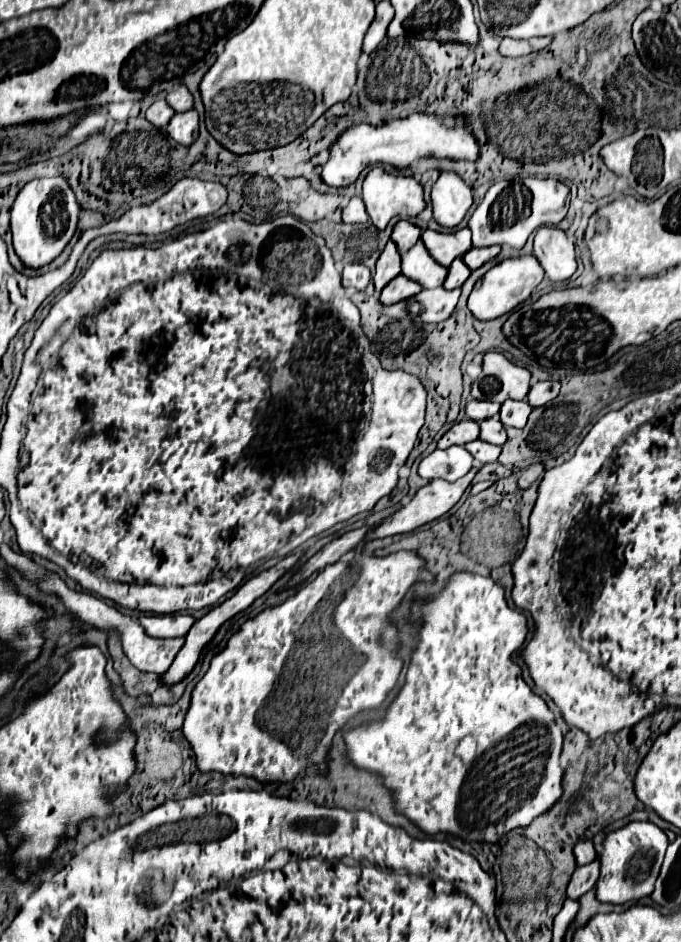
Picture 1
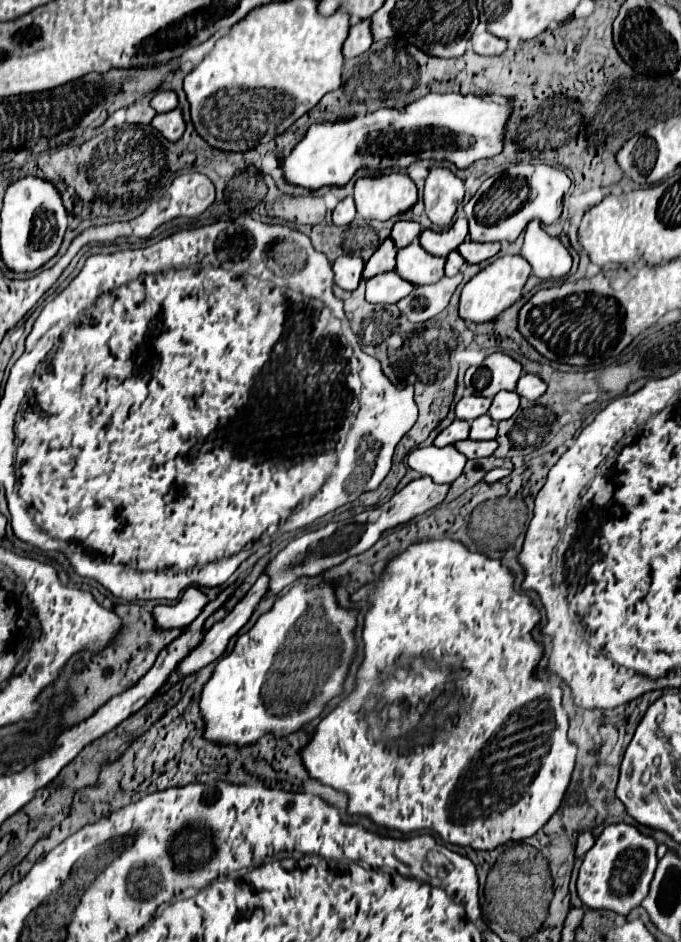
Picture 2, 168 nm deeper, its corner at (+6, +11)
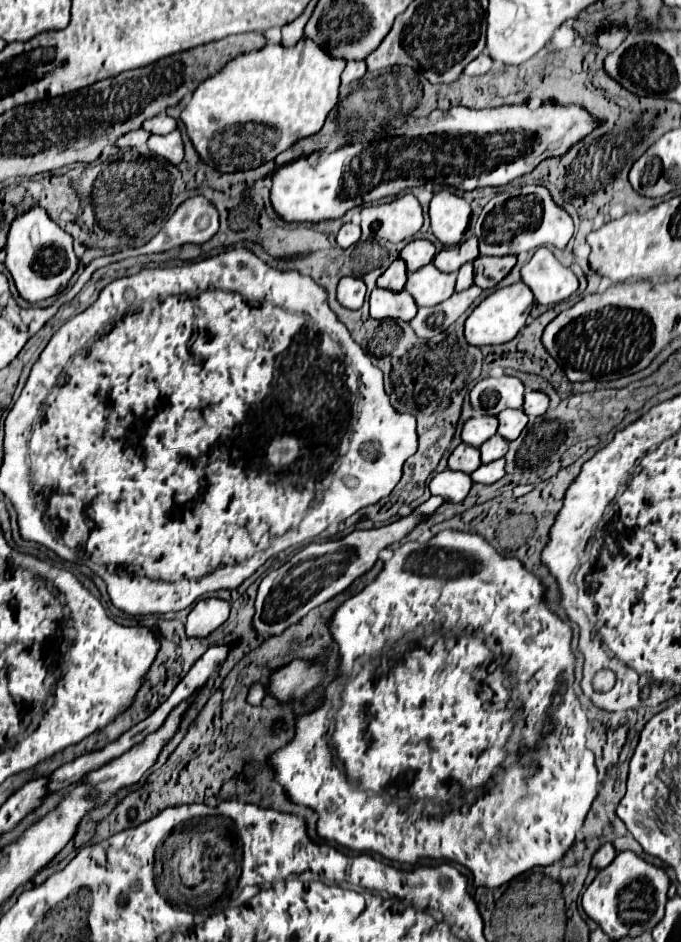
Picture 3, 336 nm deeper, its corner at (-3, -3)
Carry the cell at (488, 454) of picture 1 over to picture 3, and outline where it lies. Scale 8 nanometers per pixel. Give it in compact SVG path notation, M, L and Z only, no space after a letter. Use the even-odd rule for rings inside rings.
M500 458L500 460L494 460L494 462L490 462L490 464L482 464L470 478L472 478L474 482L480 482L480 484L494 484L494 482L498 482L504 474L506 474L506 472L504 472L504 458Z

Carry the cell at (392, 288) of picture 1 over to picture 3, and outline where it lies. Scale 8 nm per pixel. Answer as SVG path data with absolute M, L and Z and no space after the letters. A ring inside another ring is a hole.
M374 288L370 294L372 318L400 318L408 322L416 316L416 310L416 302L406 290L390 292L384 288Z

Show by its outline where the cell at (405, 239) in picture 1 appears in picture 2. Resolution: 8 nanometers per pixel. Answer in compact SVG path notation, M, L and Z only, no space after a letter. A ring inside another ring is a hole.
M399 220L399 222L395 222L395 226L391 230L391 240L395 242L397 248L405 248L419 234L421 234L421 226L417 222L403 222L403 220Z

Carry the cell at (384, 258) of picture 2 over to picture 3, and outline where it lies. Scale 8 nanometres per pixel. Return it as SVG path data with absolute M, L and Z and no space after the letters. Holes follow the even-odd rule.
M398 258L390 264L390 268L378 278L378 286L392 290L392 292L400 292L406 284L406 264Z

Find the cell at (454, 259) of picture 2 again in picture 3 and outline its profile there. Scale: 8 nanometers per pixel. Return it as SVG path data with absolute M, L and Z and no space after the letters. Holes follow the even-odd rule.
M468 262L466 266L462 266L462 270L458 270L458 282L456 282L456 290L466 290L468 286L474 284L474 270L472 264Z

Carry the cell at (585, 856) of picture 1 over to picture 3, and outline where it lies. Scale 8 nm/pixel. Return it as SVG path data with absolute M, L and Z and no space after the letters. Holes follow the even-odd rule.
M608 842L608 844L604 844L602 848L598 848L596 850L596 854L594 854L594 858L592 858L592 866L594 868L598 868L598 870L602 870L602 868L606 868L614 858L616 858L616 848Z

